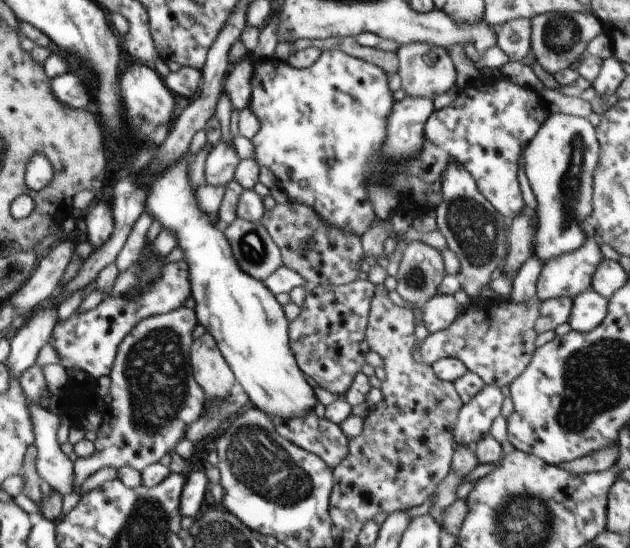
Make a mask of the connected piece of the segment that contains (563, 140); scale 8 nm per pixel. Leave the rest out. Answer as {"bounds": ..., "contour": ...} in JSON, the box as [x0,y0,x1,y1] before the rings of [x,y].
{"bounds":[524,113,599,263],"contour":[[[549,113],[524,151],[525,171],[536,197],[538,218],[533,253],[543,263],[575,252],[587,240],[580,226],[593,215],[593,175],[598,167],[599,141],[588,118]]]}

